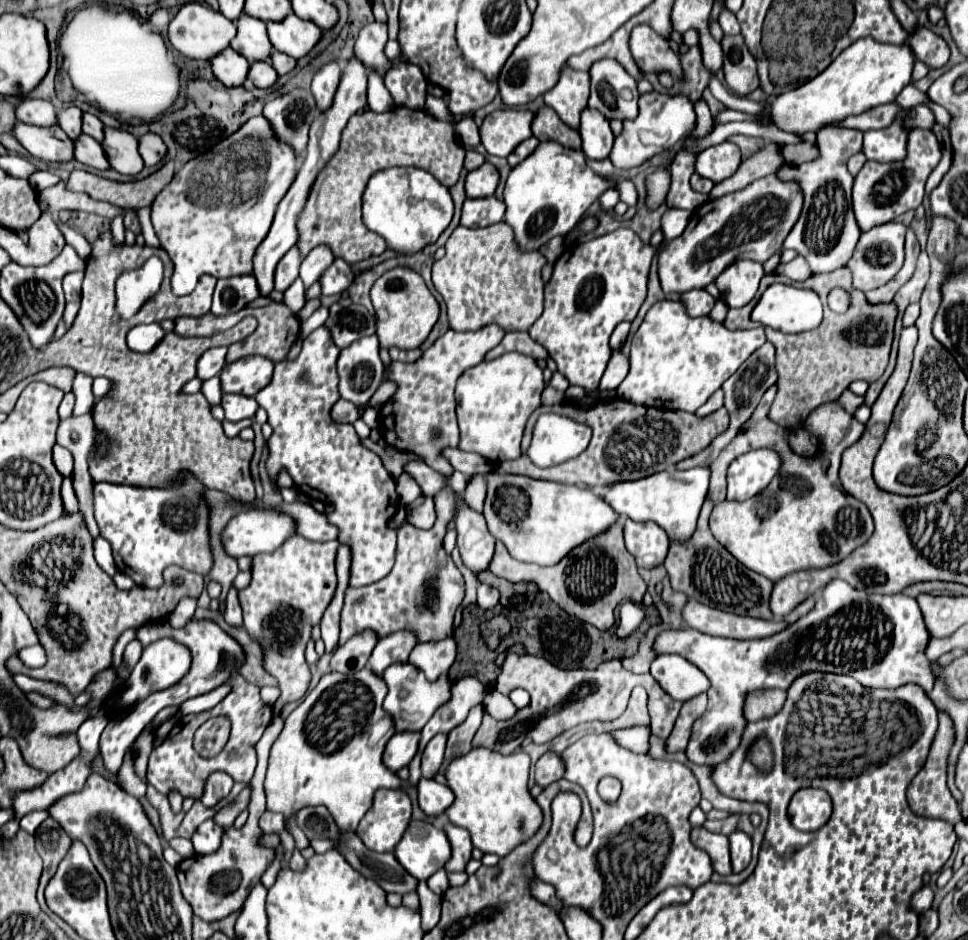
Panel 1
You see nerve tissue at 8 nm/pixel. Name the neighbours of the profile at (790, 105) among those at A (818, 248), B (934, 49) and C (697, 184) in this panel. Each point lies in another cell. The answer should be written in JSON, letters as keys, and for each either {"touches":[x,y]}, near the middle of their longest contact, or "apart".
{"A":{"touches":[826,126]},"B":{"touches":[911,50]},"C":"apart"}

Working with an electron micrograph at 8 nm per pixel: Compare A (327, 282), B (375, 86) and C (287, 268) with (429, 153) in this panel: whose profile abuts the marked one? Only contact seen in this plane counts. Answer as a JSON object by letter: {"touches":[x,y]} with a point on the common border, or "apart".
{"A":{"touches":[344,259]},"B":{"touches":[381,112]},"C":{"touches":[300,250]}}

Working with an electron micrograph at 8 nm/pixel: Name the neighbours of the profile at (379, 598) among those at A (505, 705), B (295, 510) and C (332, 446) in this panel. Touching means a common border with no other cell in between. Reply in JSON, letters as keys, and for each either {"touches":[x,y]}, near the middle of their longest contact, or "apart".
{"A":"apart","B":"apart","C":{"touches":[388,572]}}

